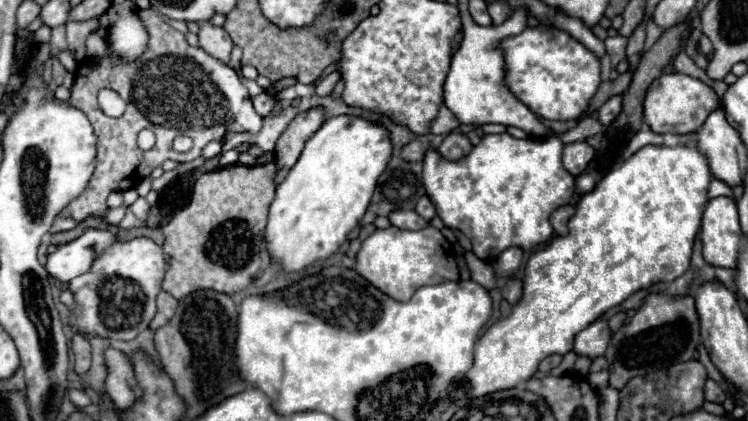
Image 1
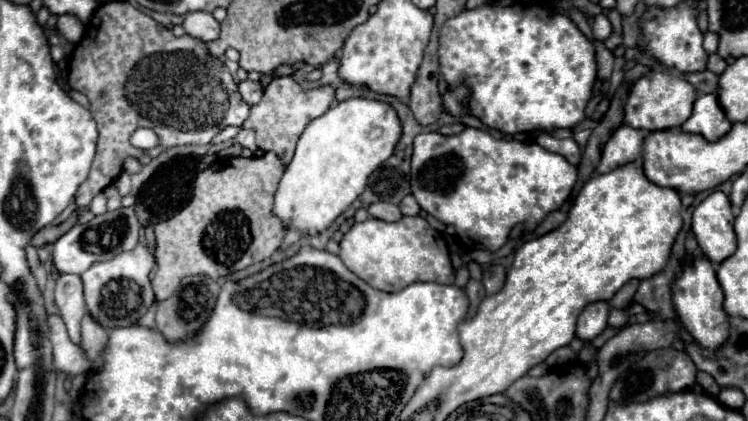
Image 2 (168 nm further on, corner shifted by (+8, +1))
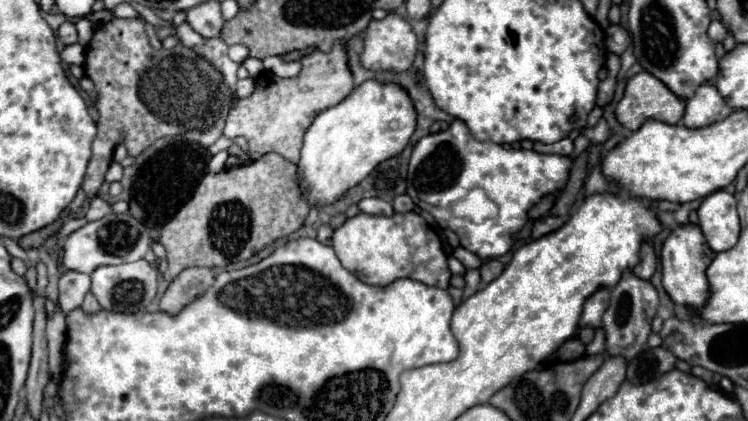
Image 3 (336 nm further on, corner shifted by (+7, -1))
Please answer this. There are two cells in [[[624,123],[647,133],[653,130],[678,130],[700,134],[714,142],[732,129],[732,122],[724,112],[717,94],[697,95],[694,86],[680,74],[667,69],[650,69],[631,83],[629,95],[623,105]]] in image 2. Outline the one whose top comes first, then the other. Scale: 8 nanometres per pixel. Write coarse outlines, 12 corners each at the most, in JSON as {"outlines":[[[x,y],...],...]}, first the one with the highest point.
{"outlines":[[[650,69],[631,83],[624,123],[678,130],[697,93],[680,74]],[[717,94],[697,95],[680,128],[714,142],[732,129]]]}

